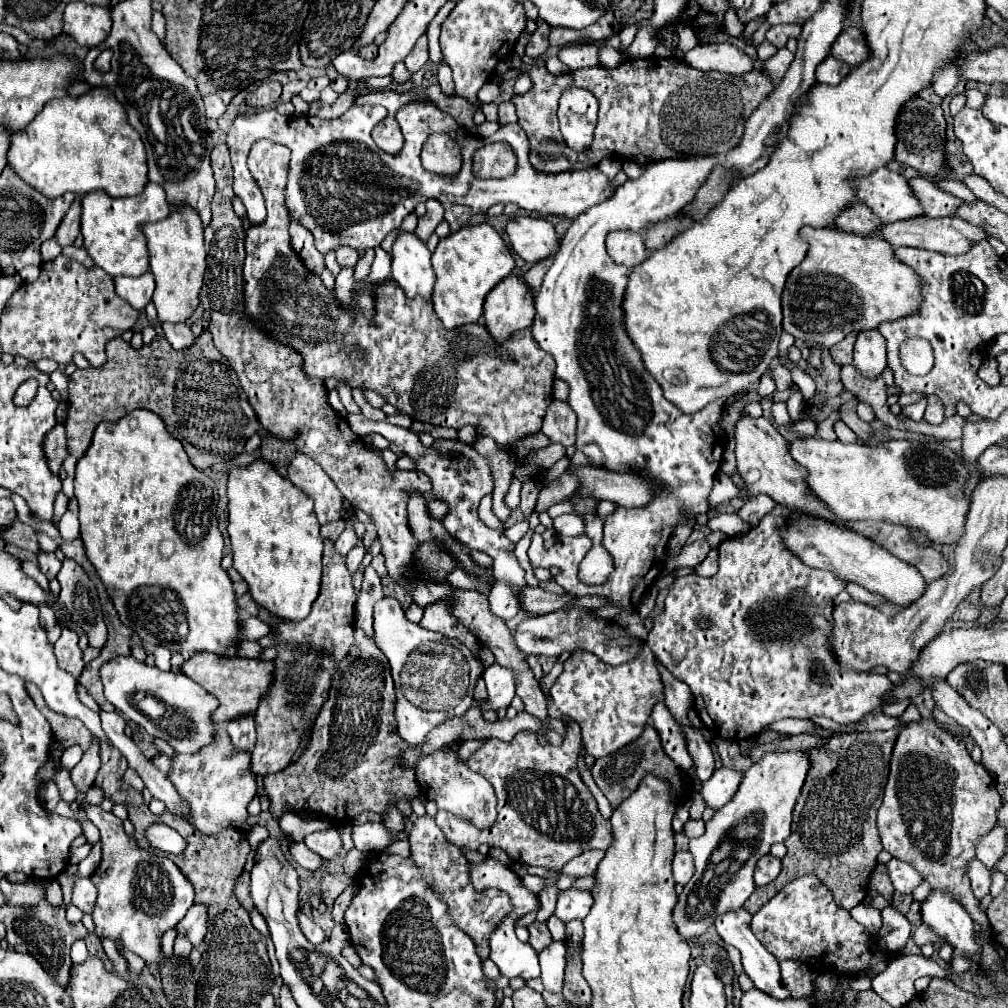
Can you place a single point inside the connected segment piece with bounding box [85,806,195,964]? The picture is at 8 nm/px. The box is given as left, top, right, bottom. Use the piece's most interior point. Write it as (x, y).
(141, 896)

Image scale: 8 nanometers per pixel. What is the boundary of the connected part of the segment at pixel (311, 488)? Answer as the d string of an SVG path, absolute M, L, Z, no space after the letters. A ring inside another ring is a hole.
M297 454L289 464L289 480L313 498L314 511L321 525L337 520L335 516L339 516L343 496L321 466L313 464L309 456Z

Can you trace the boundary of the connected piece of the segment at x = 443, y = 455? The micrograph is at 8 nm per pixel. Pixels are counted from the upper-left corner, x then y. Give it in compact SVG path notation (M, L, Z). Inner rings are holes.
M347 414L345 416L347 424L351 426L351 430L357 436L367 436L367 434L381 434L383 438L387 438L391 444L397 444L407 456L411 456L417 464L417 470L423 470L431 482L433 482L433 494L449 504L449 512L443 520L443 526L449 530L449 534L453 538L457 538L461 544L469 546L469 550L479 550L485 552L493 558L493 576L495 576L495 586L491 588L487 600L489 600L489 610L493 616L501 618L501 620L511 620L517 612L521 612L521 602L515 594L515 588L509 586L527 586L525 582L525 570L519 566L513 548L515 544L499 530L491 530L487 528L479 516L477 516L477 506L479 500L493 492L493 478L489 472L489 462L485 456L481 456L471 444L463 444L459 440L437 440L431 448L425 448L419 440L417 434L413 434L411 430L393 426L389 422L373 422L369 418L365 418L363 414Z

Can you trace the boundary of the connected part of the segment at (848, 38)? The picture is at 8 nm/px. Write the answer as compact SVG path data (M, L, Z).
M845 28L833 42L831 56L849 66L861 64L861 60L865 60L865 56L869 56L869 50L865 48L865 40L861 38L861 30Z

